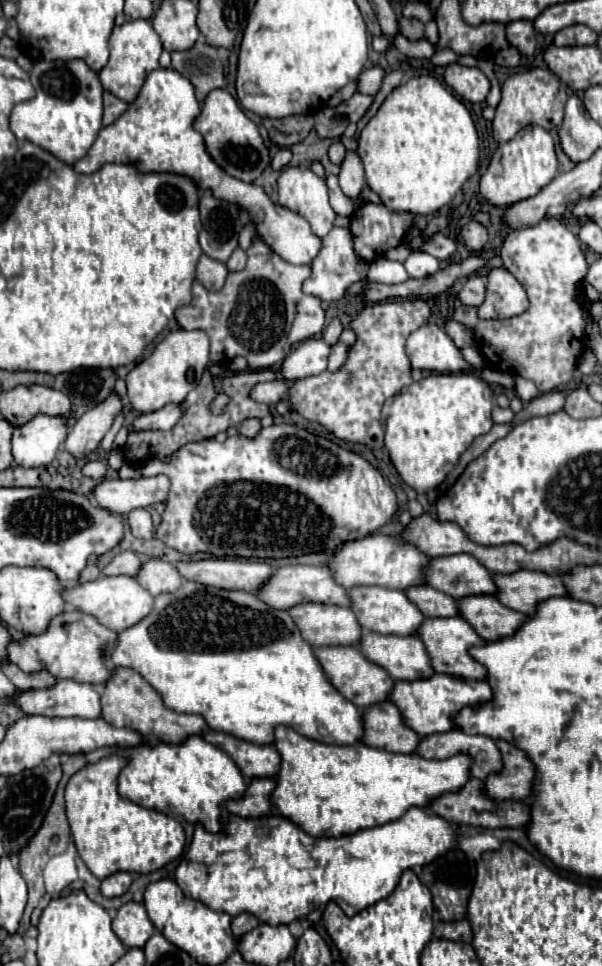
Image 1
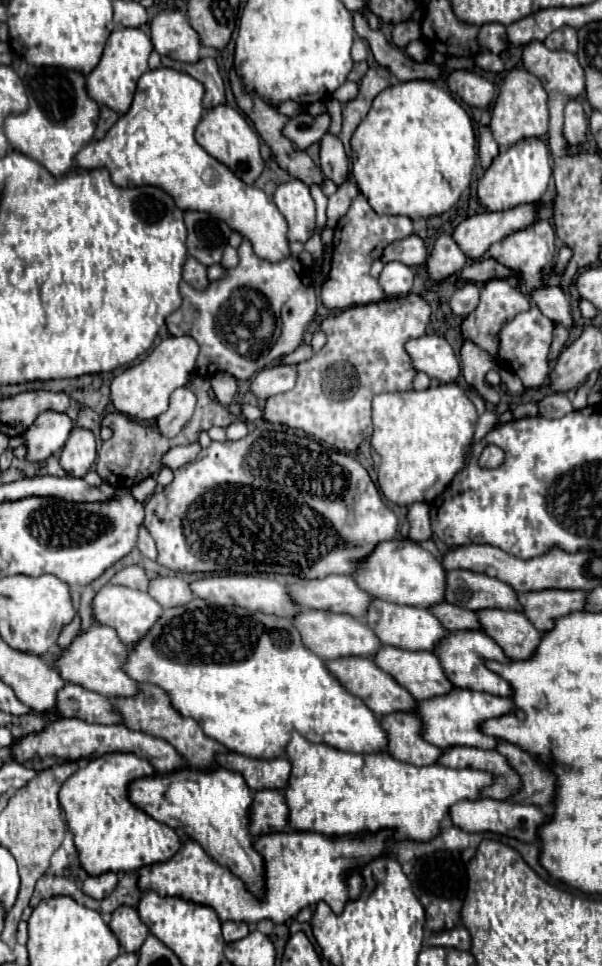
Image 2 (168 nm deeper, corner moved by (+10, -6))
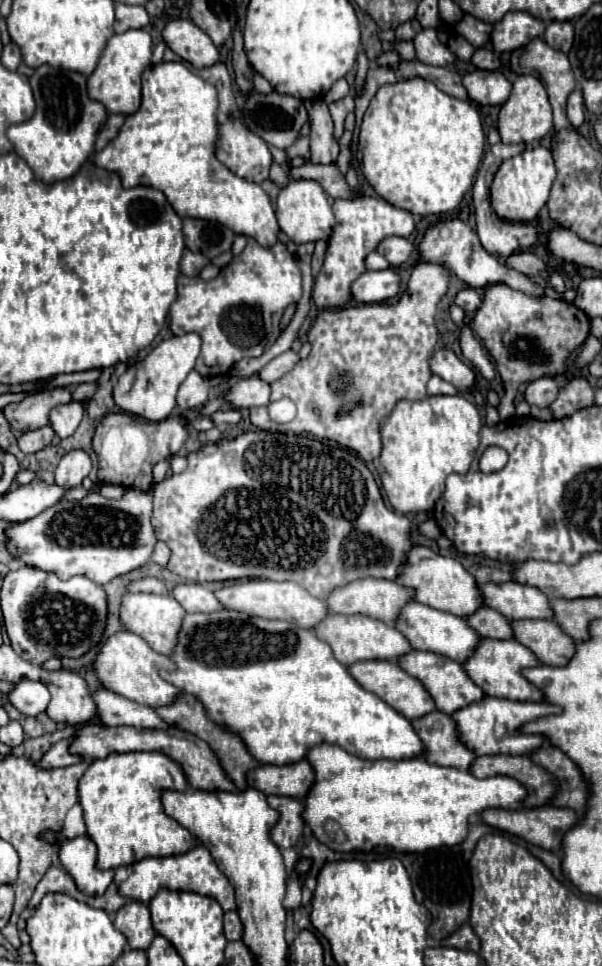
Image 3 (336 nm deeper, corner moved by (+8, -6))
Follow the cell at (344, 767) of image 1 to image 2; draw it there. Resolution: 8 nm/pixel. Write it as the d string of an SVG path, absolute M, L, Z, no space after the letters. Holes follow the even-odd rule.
M294 733L290 743L286 745L286 757L292 765L288 787L284 789L286 805L290 809L288 827L322 835L368 835L370 831L380 831L382 827L398 827L398 839L430 841L438 835L440 821L448 815L448 807L462 799L478 799L480 789L490 783L490 775L472 767L416 767L410 763L396 761L388 753L344 753L322 743L310 743L298 733Z

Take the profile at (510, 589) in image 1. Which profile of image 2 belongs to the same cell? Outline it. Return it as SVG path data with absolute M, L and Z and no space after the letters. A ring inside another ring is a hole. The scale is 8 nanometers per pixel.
M544 589L522 593L518 595L518 601L528 621L538 631L546 633L552 629L552 621L556 617L568 615L572 611L582 611L582 603L586 603L586 593L572 589Z

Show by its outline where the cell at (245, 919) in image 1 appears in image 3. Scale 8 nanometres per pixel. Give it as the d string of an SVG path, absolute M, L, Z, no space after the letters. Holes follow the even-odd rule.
M226 911L224 913L224 933L228 941L242 939L242 923L236 911Z

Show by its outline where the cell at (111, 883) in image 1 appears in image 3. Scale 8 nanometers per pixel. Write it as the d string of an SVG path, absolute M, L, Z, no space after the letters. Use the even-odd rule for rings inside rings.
M44 831L40 839L56 845L64 869L72 875L78 891L84 895L102 895L114 879L114 869L102 871L96 867L96 843L88 835L62 839L60 833Z

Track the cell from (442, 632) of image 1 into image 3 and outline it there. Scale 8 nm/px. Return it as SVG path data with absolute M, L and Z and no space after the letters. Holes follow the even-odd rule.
M482 639L476 653L464 663L464 669L470 675L470 679L476 685L480 685L484 693L490 697L502 697L510 701L542 701L544 693L522 675L524 667L536 667L536 665L540 665L538 657L516 639L508 639L508 641Z

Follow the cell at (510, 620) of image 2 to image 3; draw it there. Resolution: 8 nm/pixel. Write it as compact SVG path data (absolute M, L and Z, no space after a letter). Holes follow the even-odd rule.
M512 621L516 627L516 641L526 645L546 665L566 665L576 653L576 641L562 631L556 621Z

